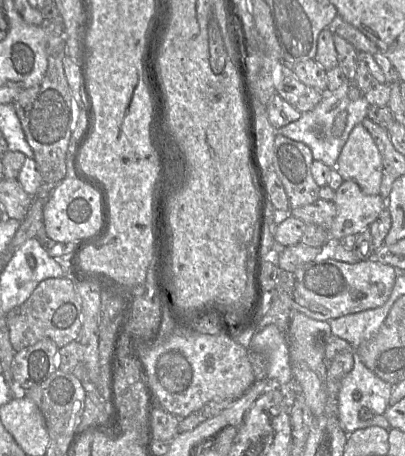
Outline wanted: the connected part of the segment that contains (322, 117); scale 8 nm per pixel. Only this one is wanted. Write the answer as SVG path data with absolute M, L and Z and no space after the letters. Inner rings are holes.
M346 80L337 90L333 92L326 91L323 93L323 98L315 108L303 112L297 121L277 129L277 133L292 140L303 142L311 149L314 160L323 162L331 169L336 168L340 152L347 142L351 131L357 124L362 123L362 121L367 118L370 106L365 97L361 97L356 101L350 100L348 93L351 85L352 82ZM341 112L348 113L347 124L340 136L334 136L332 133L334 120Z

